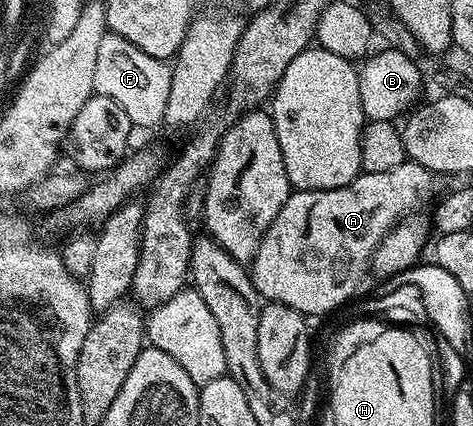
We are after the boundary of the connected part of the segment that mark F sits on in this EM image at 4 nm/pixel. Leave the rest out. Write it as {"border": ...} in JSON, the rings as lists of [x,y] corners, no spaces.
{"border":[[[108,33],[101,37],[101,46],[97,48],[97,69],[93,69],[94,94],[117,101],[117,105],[125,109],[132,128],[155,127],[163,123],[170,84],[171,69],[164,60],[149,57],[149,53],[137,49],[137,45],[125,41],[120,35]]]}

